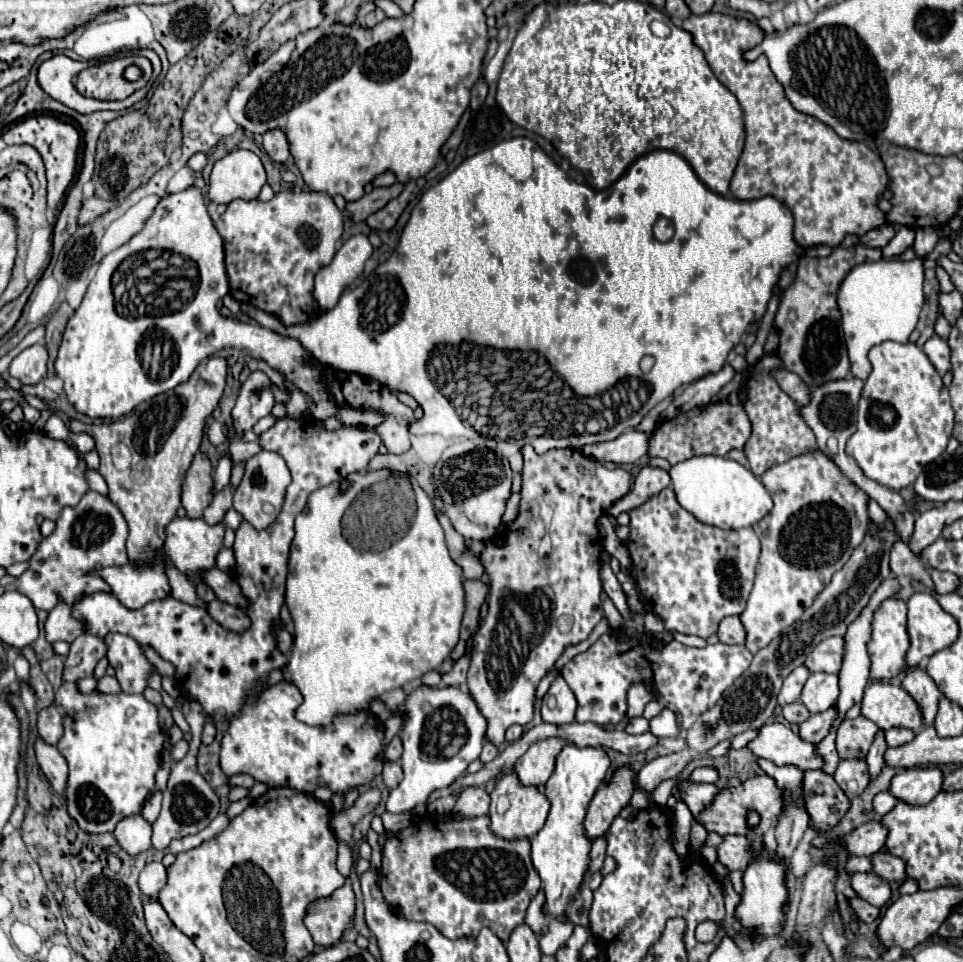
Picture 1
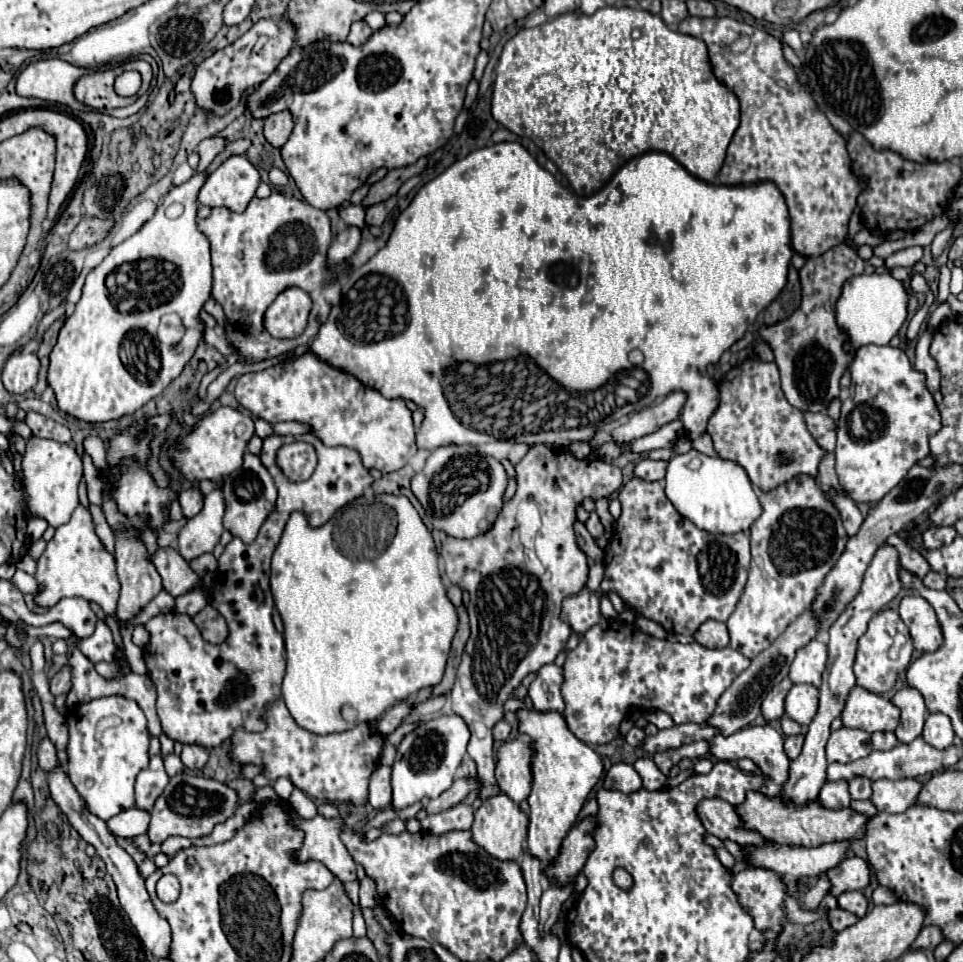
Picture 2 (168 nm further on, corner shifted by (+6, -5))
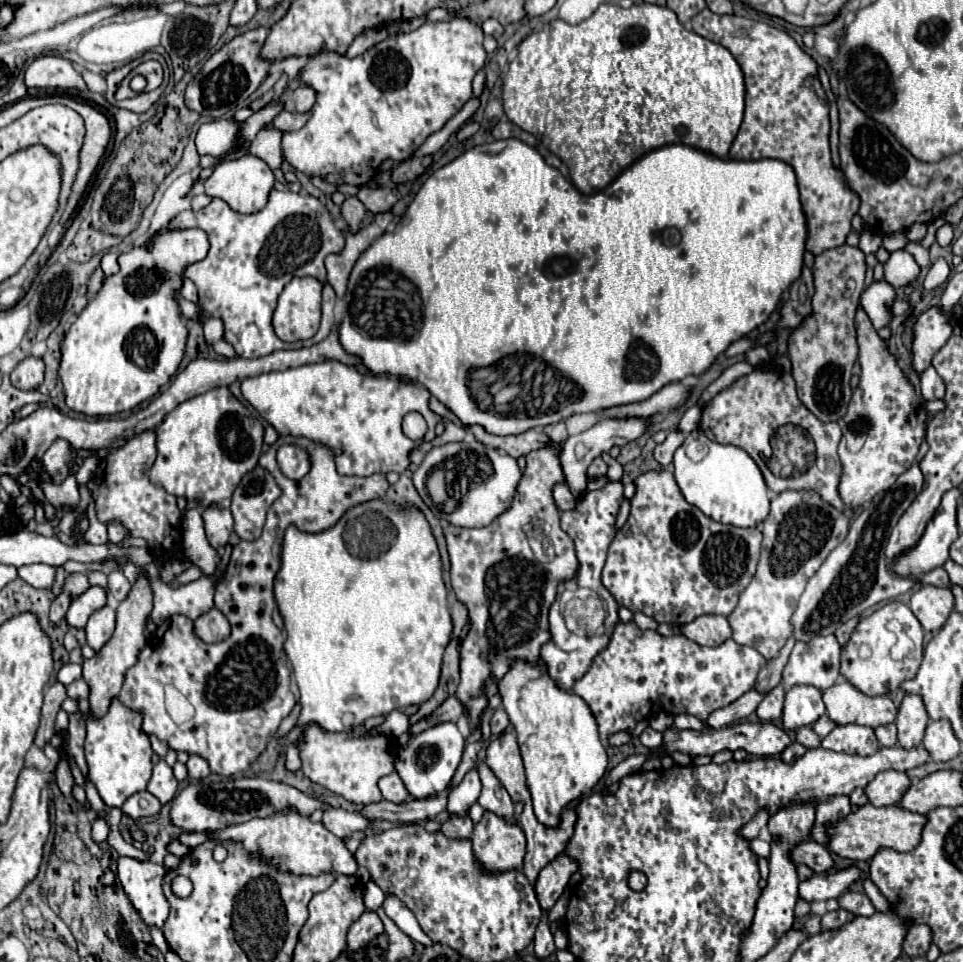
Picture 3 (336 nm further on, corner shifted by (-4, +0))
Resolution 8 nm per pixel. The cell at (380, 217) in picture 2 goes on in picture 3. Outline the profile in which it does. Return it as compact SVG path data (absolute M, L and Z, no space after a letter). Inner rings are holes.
M361 186L357 198L365 204L367 210L371 210L373 214L383 214L389 212L395 202L399 200L399 190L393 186L385 186L385 188L369 188L369 186Z

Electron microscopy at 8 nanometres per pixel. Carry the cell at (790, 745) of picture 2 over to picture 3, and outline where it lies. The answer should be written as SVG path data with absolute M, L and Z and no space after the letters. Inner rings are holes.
M793 742L793 744L789 744L789 746L785 748L785 752L781 754L781 758L783 758L783 760L795 760L795 758L803 756L805 752L807 752L807 748L805 748L803 744L799 744L799 742Z

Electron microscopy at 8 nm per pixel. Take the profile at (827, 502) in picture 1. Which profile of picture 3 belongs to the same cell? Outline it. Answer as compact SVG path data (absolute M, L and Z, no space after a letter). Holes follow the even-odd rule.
M785 490L771 500L771 512L763 522L763 550L757 572L741 592L737 608L729 614L733 640L753 646L767 660L773 660L793 634L791 616L809 578L825 558L847 538L849 516L821 500L813 490Z

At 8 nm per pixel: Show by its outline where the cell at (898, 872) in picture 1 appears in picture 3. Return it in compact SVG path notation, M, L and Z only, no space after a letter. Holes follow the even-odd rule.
M847 866L839 870L827 870L823 874L813 874L813 878L799 884L799 896L807 902L839 898L851 884L861 880L861 870L857 866Z

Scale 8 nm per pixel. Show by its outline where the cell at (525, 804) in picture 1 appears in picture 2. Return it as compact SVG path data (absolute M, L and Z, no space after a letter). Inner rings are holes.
M499 793L487 801L475 811L473 827L471 827L471 839L483 847L491 857L501 861L519 861L523 853L523 841L527 837L527 815L519 809L517 803L513 803L507 795Z

